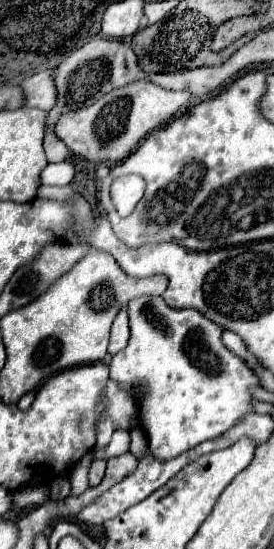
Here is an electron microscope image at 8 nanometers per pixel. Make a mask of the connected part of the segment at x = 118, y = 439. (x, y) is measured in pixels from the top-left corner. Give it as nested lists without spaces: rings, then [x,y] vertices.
[[[118,430],[114,432],[112,440],[110,440],[110,446],[106,448],[106,452],[94,452],[94,458],[104,458],[108,460],[110,456],[118,456],[118,454],[124,454],[130,446],[130,430]]]

